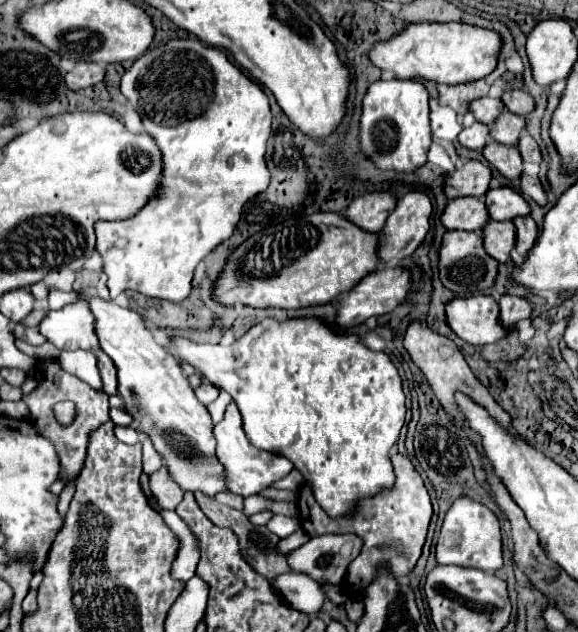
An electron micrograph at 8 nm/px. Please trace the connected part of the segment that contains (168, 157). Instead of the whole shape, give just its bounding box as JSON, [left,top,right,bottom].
[95,39,271,303]

